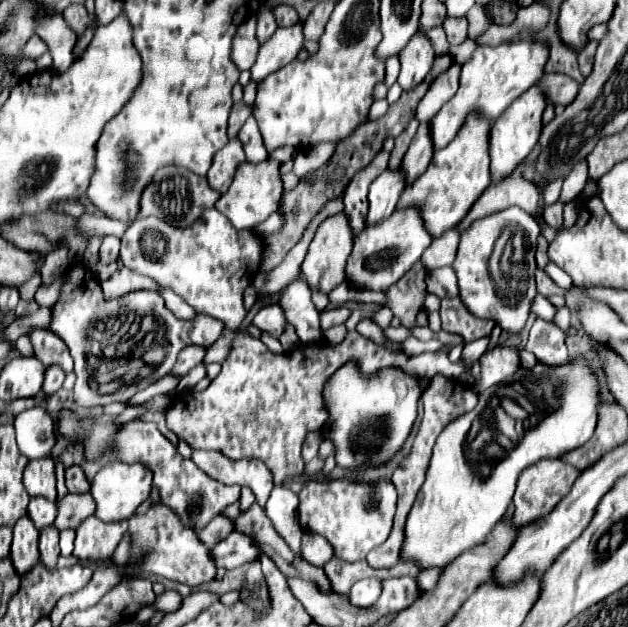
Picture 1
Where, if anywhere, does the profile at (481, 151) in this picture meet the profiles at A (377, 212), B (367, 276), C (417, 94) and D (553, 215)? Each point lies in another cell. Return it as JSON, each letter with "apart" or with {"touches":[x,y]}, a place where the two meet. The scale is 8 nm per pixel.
{"A":{"touches":[399,196]},"B":{"touches":[422,218]},"C":"apart","D":"apart"}

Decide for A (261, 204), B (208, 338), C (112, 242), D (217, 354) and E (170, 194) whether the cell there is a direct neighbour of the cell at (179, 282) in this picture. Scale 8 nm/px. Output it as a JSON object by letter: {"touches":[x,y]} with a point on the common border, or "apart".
{"A":{"touches":[230,221]},"B":{"touches":[213,317]},"C":{"touches":[119,248]},"D":{"touches":[230,330]},"E":{"touches":[173,224]}}

